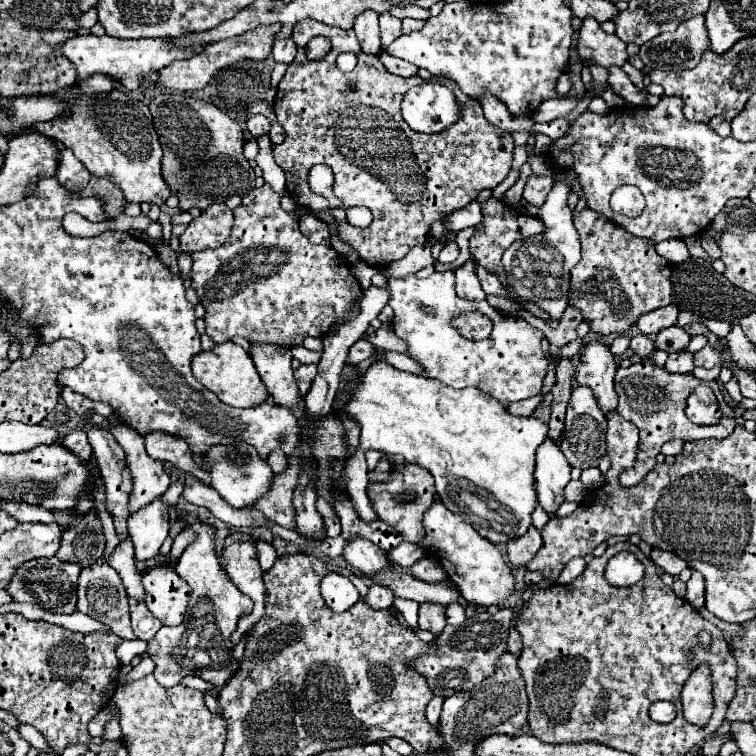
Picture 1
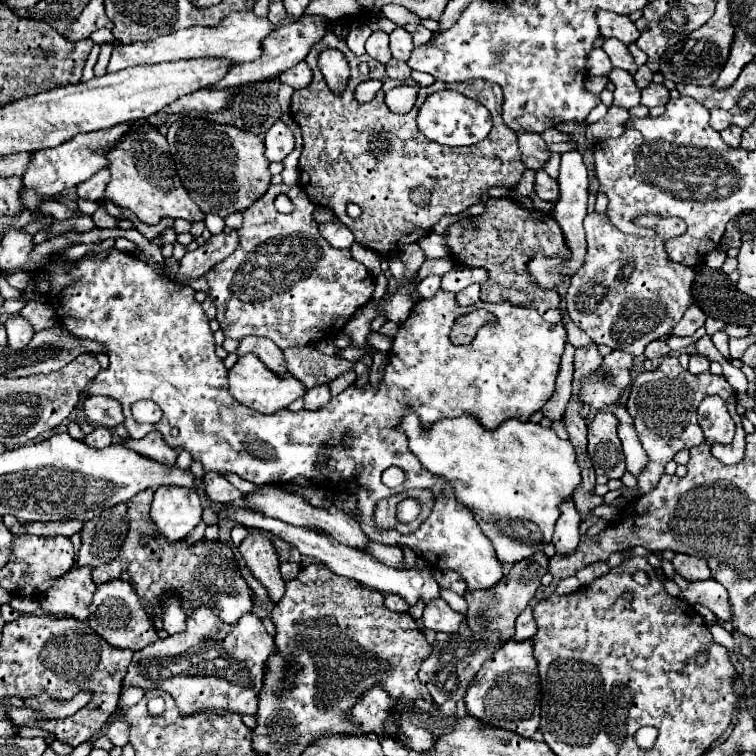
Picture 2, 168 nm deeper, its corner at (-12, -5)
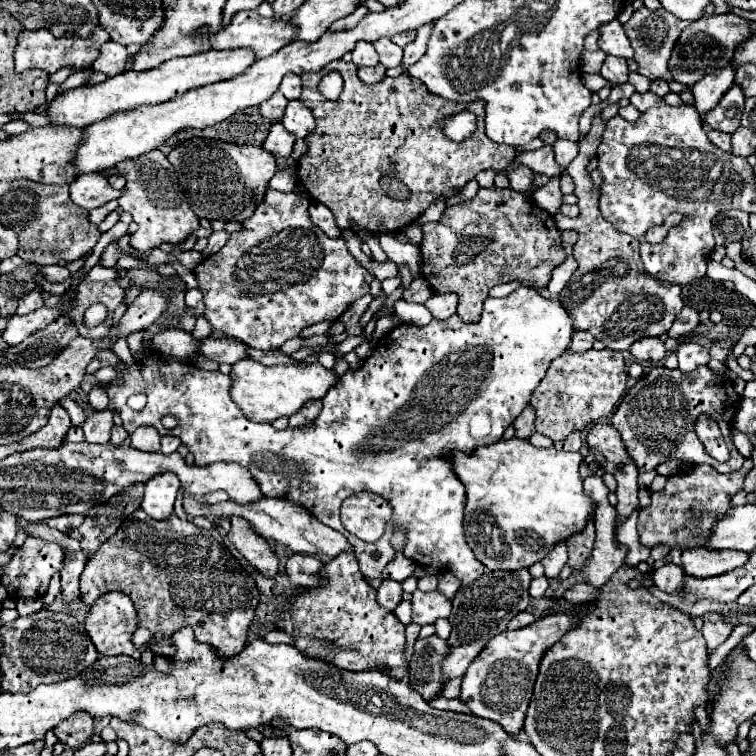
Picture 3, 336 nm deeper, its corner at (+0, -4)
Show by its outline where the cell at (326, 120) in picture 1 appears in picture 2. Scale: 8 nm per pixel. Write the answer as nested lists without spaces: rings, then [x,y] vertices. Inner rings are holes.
[[[328,31],[318,45],[312,45],[304,61],[310,65],[314,77],[308,87],[294,91],[290,105],[290,115],[298,123],[304,137],[304,149],[298,161],[298,185],[304,193],[308,193],[308,199],[312,199],[314,205],[334,211],[336,217],[340,217],[340,221],[354,233],[356,243],[376,251],[384,259],[398,257],[406,245],[426,237],[444,215],[460,215],[468,207],[480,203],[488,189],[514,189],[520,183],[524,163],[520,161],[516,133],[512,133],[500,117],[500,85],[482,79],[448,85],[474,101],[492,101],[494,125],[482,143],[468,147],[446,147],[428,141],[416,127],[416,113],[420,103],[426,99],[426,89],[418,91],[414,107],[404,115],[392,113],[384,103],[384,93],[388,89],[398,85],[416,85],[414,79],[388,79],[382,63],[368,57],[368,53],[354,55],[348,49],[346,39],[332,31]],[[328,45],[340,49],[350,63],[350,79],[342,93],[330,91],[316,65],[318,53]],[[360,63],[368,63],[368,75],[360,73]],[[366,79],[380,79],[382,93],[376,93],[370,103],[362,105],[354,101],[352,91]],[[348,203],[356,203],[362,209],[362,215],[352,219],[346,213]]]

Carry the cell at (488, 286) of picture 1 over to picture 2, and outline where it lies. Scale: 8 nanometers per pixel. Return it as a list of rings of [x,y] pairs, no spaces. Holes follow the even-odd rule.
[[[454,265],[454,269],[448,271],[442,277],[440,287],[450,291],[450,293],[458,293],[472,283],[484,285],[484,281],[488,281],[488,271],[486,269],[464,269],[464,265]]]

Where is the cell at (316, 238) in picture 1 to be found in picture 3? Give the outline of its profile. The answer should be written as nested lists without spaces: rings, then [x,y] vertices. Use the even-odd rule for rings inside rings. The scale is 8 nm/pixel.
[[[310,202],[310,218],[312,218],[312,222],[314,222],[318,228],[322,228],[330,238],[338,238],[338,236],[340,236],[340,228],[336,226],[334,216],[332,216],[332,212],[328,210],[328,206]]]

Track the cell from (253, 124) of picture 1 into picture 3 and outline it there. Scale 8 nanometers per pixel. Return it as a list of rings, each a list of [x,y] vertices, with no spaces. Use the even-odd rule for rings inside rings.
[[[272,124],[270,134],[264,142],[264,148],[268,152],[272,152],[276,158],[286,158],[292,154],[294,142],[296,142],[296,138],[290,132],[286,132],[286,128],[282,124]]]

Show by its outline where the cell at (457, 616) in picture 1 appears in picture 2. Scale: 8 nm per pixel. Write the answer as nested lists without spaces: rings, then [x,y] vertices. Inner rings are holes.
[[[442,589],[442,595],[440,595],[440,597],[442,597],[454,611],[458,611],[460,615],[466,617],[466,609],[468,609],[468,605],[466,605],[464,597],[460,597],[460,595],[456,595],[456,593],[448,591],[448,589]]]

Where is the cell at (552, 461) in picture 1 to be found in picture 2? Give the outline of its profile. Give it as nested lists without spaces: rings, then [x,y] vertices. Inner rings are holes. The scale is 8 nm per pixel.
[[[568,499],[566,503],[560,503],[560,519],[556,521],[552,543],[558,553],[568,555],[576,549],[580,541],[580,511],[576,509],[576,503]]]

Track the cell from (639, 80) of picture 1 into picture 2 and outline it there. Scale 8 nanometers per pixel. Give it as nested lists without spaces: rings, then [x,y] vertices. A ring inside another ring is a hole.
[[[650,83],[640,93],[642,93],[642,101],[640,103],[646,105],[646,107],[650,107],[650,109],[656,107],[656,105],[666,105],[668,99],[670,99],[668,89],[664,85],[656,85],[656,83]]]

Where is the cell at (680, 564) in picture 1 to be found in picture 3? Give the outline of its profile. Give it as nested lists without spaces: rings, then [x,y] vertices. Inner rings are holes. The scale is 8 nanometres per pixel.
[[[684,550],[682,552],[682,568],[686,574],[696,578],[710,578],[720,576],[722,572],[730,572],[734,568],[744,566],[748,560],[746,552],[734,550]]]

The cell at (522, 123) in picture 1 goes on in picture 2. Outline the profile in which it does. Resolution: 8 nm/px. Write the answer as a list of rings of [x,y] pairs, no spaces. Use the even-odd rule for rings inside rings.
[[[518,133],[518,143],[526,167],[540,169],[548,161],[550,151],[546,149],[546,143],[540,133]]]

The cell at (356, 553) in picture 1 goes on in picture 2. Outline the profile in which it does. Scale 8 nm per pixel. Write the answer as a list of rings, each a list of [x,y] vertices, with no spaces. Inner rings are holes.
[[[260,485],[260,487],[256,487],[256,491],[244,495],[244,507],[254,509],[254,511],[266,515],[266,517],[282,519],[282,521],[286,521],[286,523],[290,523],[290,525],[302,525],[302,527],[312,527],[312,529],[326,531],[326,533],[330,533],[338,543],[348,545],[348,547],[352,547],[352,549],[366,551],[366,545],[370,545],[370,537],[360,529],[360,523],[358,523],[356,519],[352,519],[352,517],[346,515],[344,511],[336,509],[334,505],[328,507],[328,509],[314,507],[314,505],[310,505],[306,499],[302,499],[300,495],[294,495],[294,493],[284,491],[280,485]]]

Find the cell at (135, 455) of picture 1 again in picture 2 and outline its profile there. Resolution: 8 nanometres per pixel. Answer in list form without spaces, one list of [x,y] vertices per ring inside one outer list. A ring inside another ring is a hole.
[[[148,433],[140,441],[136,441],[136,439],[124,439],[122,445],[126,449],[132,449],[132,451],[136,451],[136,453],[152,459],[152,461],[158,461],[162,465],[168,465],[168,469],[176,461],[176,451],[164,443],[164,439],[160,437],[160,433]]]

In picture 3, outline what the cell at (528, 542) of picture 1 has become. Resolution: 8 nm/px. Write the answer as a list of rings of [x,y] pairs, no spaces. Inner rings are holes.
[[[518,570],[518,572],[484,572],[478,580],[474,580],[468,586],[462,586],[452,604],[452,616],[448,618],[452,624],[452,632],[448,636],[448,656],[442,660],[442,672],[444,680],[442,686],[458,678],[466,672],[470,662],[478,656],[478,652],[500,632],[506,630],[508,622],[524,612],[528,608],[530,596],[528,596],[528,586],[530,586],[530,574],[528,570]]]

